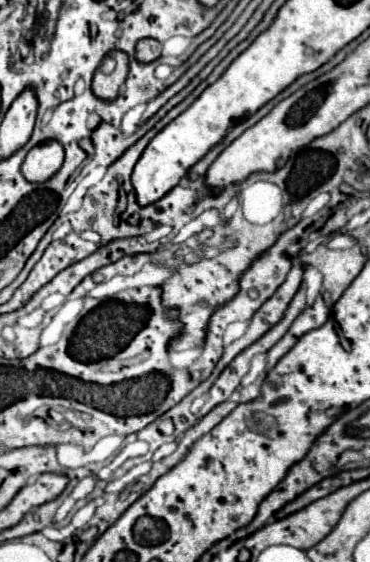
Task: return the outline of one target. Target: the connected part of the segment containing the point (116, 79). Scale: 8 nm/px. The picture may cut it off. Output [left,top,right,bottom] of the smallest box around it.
[92,51,128,101]

